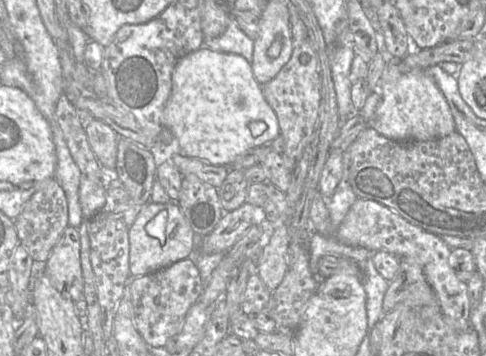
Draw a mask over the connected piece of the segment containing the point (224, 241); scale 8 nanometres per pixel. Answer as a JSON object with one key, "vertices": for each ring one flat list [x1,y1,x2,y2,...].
{"vertices":[[244,203,238,209,225,212,218,225,199,243,203,253,225,253,253,225,254,205]]}

